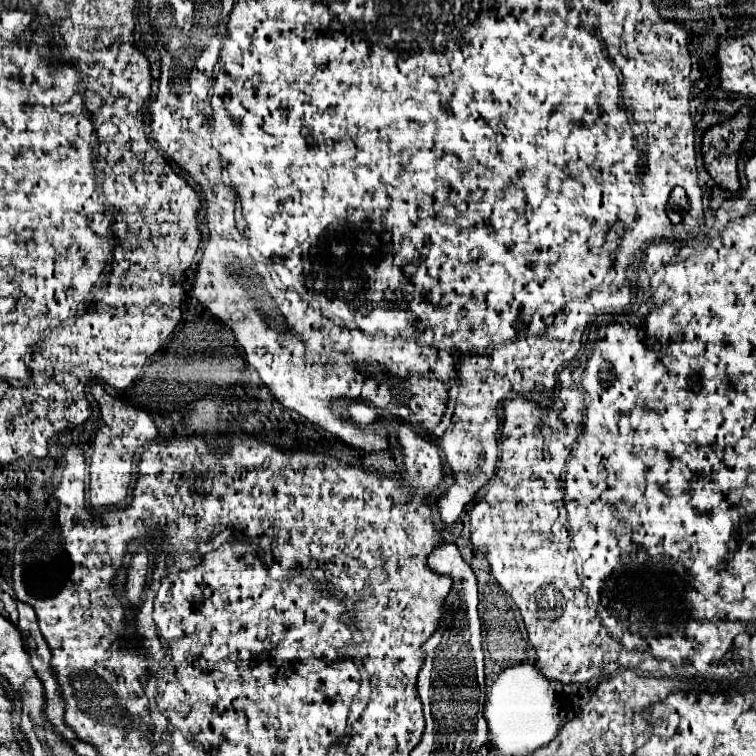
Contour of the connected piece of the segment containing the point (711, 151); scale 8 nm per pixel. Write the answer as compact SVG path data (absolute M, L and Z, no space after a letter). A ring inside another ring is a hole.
M744 108L732 120L716 124L702 134L704 168L712 176L716 186L730 192L740 190L736 162L738 162L740 144L746 138L746 128L750 126L750 120L752 120L752 112Z

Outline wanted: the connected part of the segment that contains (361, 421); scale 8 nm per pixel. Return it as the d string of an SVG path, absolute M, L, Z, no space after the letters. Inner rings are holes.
M359 400L356 404L356 412L348 412L350 420L361 426L369 425L378 419L378 415L374 412L374 408L367 405L366 402Z

